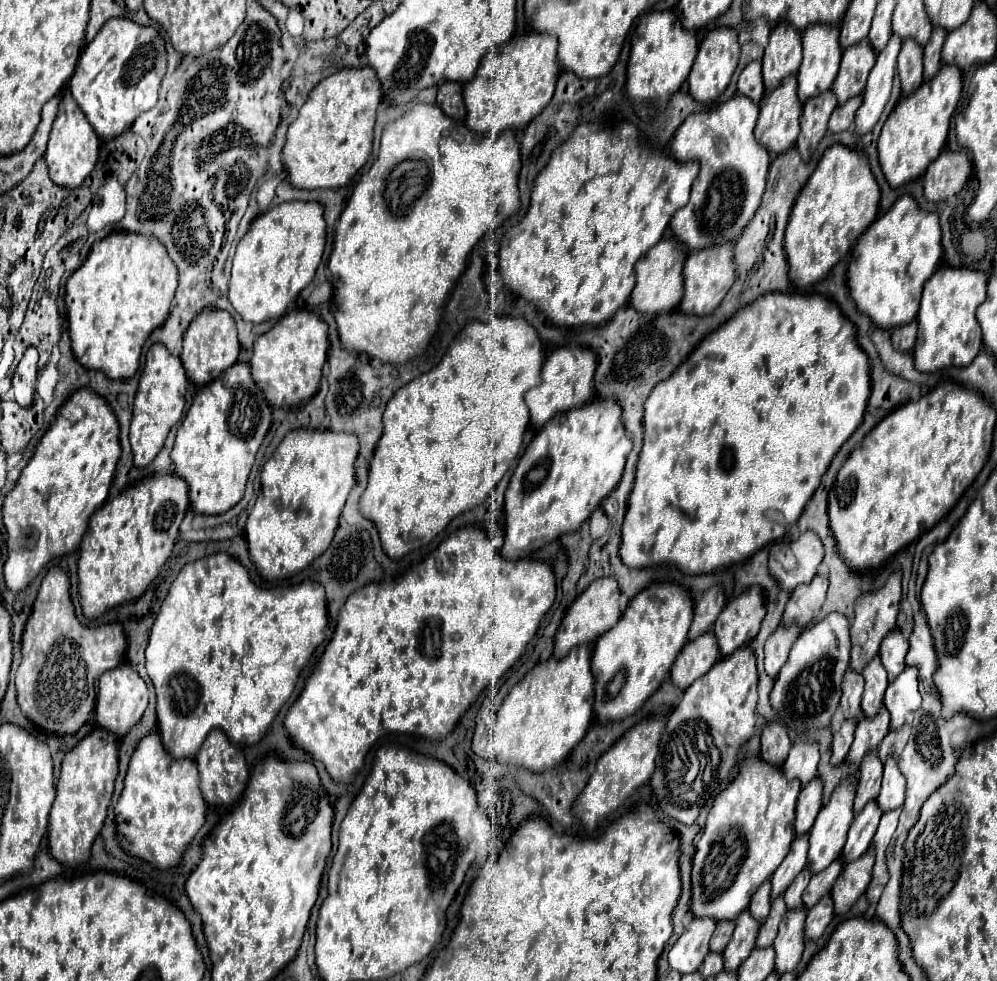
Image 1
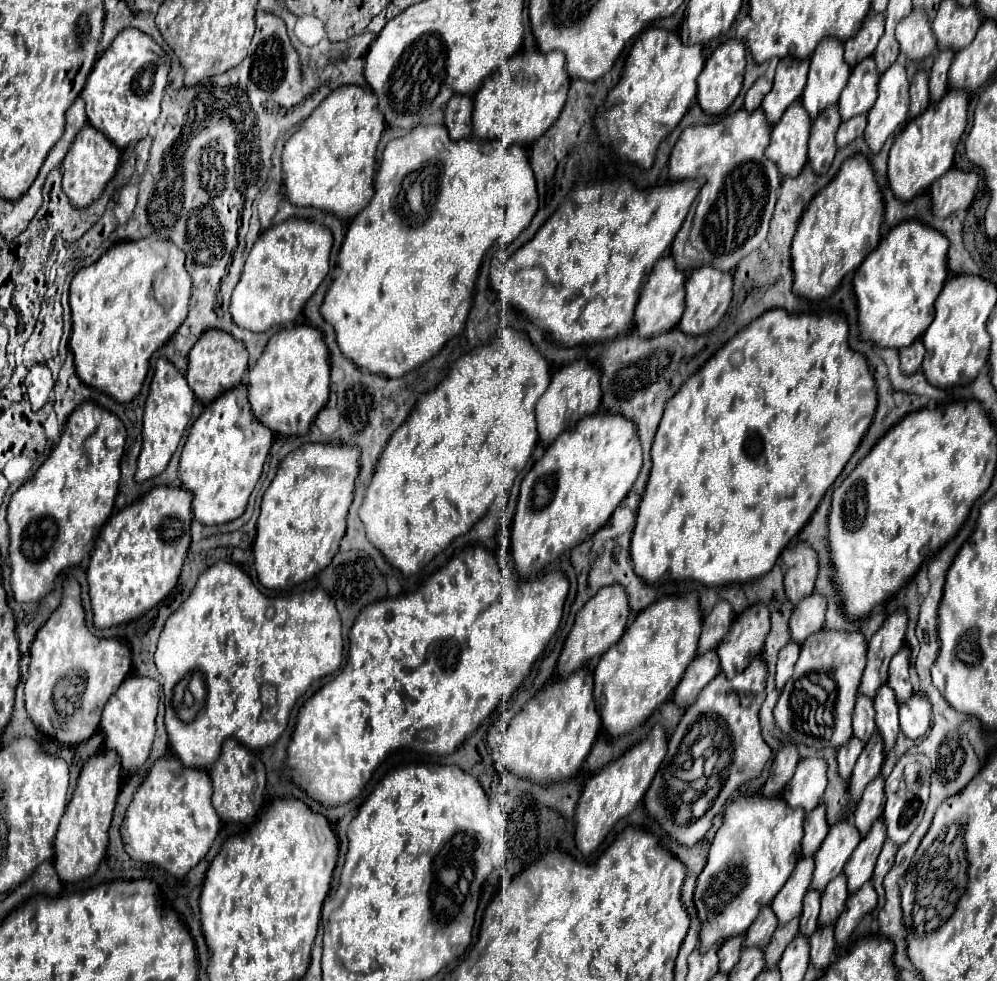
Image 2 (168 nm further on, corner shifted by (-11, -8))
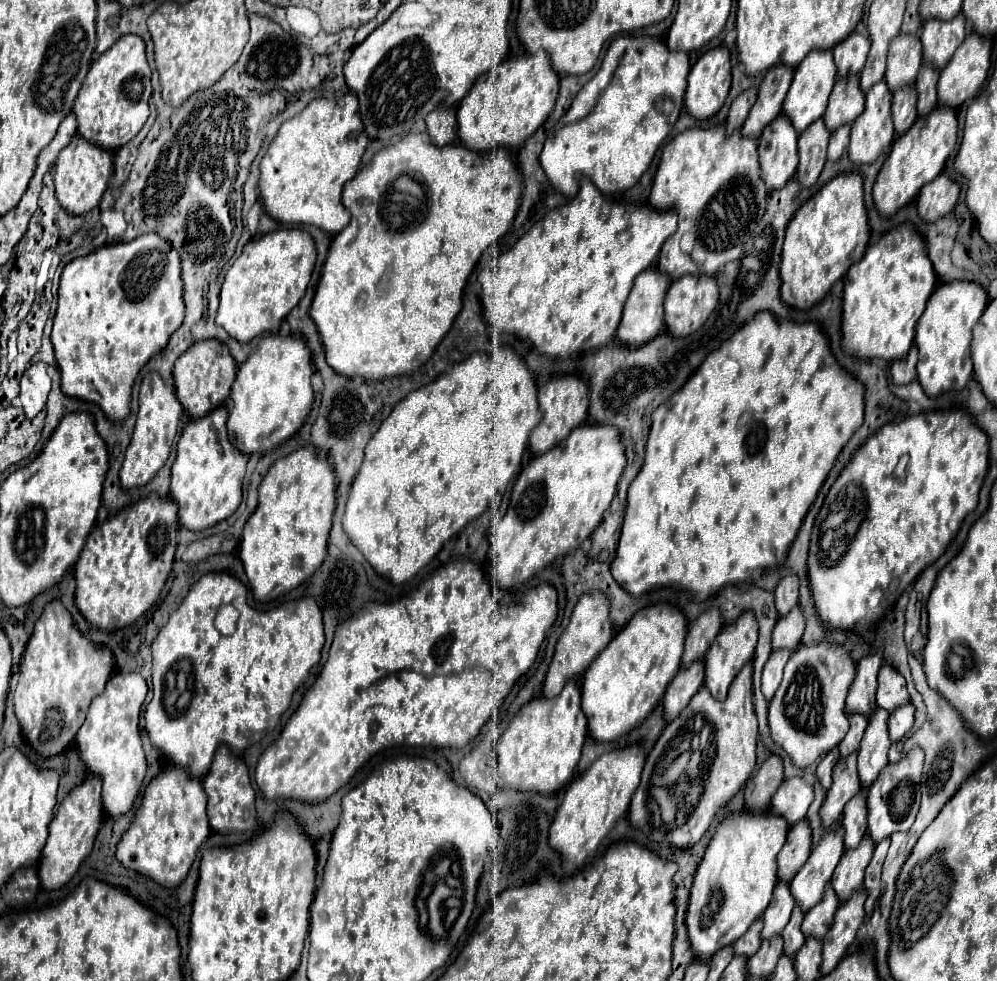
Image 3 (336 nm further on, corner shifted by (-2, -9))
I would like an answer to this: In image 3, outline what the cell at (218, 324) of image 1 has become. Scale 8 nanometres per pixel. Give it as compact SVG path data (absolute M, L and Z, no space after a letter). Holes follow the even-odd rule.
M205 339L205 341L193 343L175 361L175 369L173 369L175 391L177 391L181 405L187 409L187 413L191 417L203 417L203 415L207 415L207 411L221 407L231 393L231 385L235 381L235 369L237 369L237 363L223 343L219 343L215 339Z

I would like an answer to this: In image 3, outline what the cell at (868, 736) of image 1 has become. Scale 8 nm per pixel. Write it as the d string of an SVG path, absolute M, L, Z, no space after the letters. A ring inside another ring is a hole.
M853 751L843 765L835 765L833 771L833 785L827 791L825 803L821 807L821 819L823 827L831 827L839 817L845 807L845 803L861 791L861 779L857 773L857 751Z

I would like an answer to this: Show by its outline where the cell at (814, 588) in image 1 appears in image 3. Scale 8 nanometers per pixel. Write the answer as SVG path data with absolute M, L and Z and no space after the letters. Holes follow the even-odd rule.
M797 605L785 617L779 619L773 631L773 649L789 649L795 651L801 645L801 637L805 631L805 615L803 609Z

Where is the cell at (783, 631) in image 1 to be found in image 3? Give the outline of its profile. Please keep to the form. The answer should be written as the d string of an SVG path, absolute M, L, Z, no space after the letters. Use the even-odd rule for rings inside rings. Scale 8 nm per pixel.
M777 649L777 651L771 653L769 661L765 663L765 669L763 669L763 695L767 699L771 699L773 693L777 691L777 687L781 683L781 677L783 677L783 667L785 667L789 657L791 657L789 649Z

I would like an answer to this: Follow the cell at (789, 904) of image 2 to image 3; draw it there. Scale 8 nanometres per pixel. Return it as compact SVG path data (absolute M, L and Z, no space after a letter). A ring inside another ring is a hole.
M779 881L773 889L773 899L763 913L763 921L765 921L763 939L767 939L767 935L779 935L783 931L793 907L795 907L795 899L789 893L789 885L785 881Z

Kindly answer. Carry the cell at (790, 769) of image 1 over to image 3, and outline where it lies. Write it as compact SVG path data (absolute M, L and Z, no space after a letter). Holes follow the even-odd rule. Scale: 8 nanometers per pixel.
M803 777L785 779L771 799L771 811L785 817L791 825L805 819L813 801L813 787Z

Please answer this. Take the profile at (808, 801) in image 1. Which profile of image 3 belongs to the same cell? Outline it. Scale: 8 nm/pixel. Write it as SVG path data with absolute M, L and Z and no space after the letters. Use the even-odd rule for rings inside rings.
M803 819L791 827L787 835L787 843L783 845L783 851L779 853L779 879L791 881L797 871L803 867L811 853L811 827L809 821Z

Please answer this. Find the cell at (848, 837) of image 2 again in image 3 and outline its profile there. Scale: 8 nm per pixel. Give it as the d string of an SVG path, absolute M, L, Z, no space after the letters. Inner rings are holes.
M835 827L817 843L817 847L811 851L807 863L793 877L789 889L791 889L791 895L795 897L797 905L803 911L809 911L823 897L823 889L831 881L831 875L843 855L843 851L845 851L843 827Z

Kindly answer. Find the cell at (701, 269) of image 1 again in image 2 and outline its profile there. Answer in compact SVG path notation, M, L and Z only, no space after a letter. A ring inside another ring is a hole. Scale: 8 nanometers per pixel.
M702 266L694 270L686 280L686 300L684 300L684 316L680 320L680 330L686 334L706 334L716 328L722 320L728 304L732 300L732 272L722 272L712 266Z

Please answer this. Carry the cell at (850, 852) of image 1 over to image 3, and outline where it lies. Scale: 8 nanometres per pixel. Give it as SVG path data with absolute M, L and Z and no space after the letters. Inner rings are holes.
M865 835L855 849L847 849L843 853L843 857L835 869L837 879L835 879L835 875L831 879L831 885L841 901L847 901L853 891L859 891L863 887L863 875L871 861L873 849L875 849L875 843L871 841L869 835Z

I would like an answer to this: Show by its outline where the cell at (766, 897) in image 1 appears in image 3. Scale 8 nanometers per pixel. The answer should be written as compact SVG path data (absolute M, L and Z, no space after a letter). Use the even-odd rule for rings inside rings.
M757 919L749 929L747 933L737 939L733 943L733 951L735 955L745 955L745 957L751 957L757 949L759 949L759 943L761 943L761 929L763 929L763 919Z

